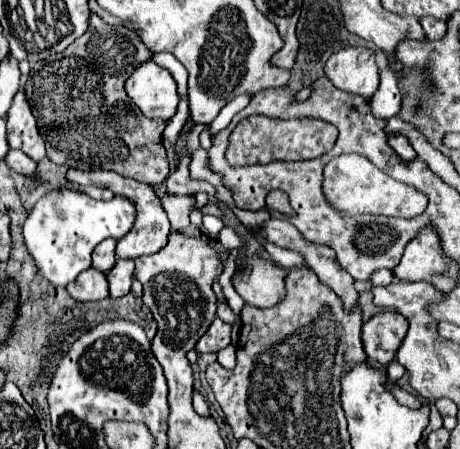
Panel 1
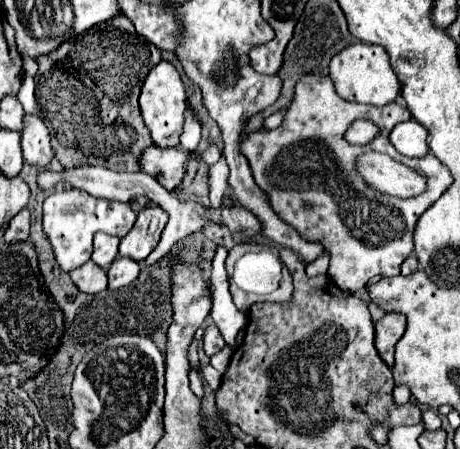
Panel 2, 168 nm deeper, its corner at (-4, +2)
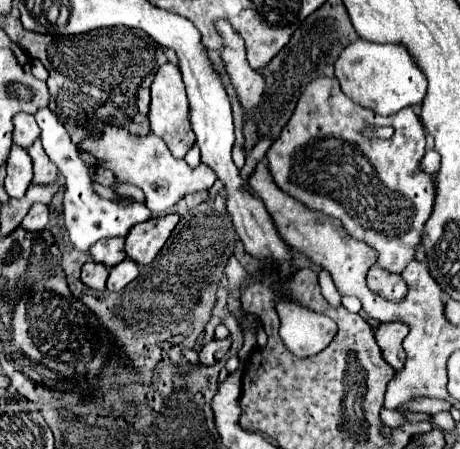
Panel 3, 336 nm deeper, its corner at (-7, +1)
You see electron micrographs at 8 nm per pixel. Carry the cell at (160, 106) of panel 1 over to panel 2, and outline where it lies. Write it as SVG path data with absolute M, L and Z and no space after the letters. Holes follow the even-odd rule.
M161 60L153 68L153 72L149 72L149 76L147 76L145 84L143 84L143 90L141 90L141 98L139 98L141 114L143 114L143 120L145 120L147 128L151 130L155 146L173 148L173 146L179 144L179 136L183 132L185 100L187 100L187 96L185 96L185 88L183 88L179 72L175 70L173 64Z

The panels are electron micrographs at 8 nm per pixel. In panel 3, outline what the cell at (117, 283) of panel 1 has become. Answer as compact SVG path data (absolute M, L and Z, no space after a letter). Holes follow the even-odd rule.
M124 259L122 263L114 265L110 269L110 277L108 277L108 289L110 291L120 291L124 289L130 281L134 281L138 277L140 269L132 259Z

